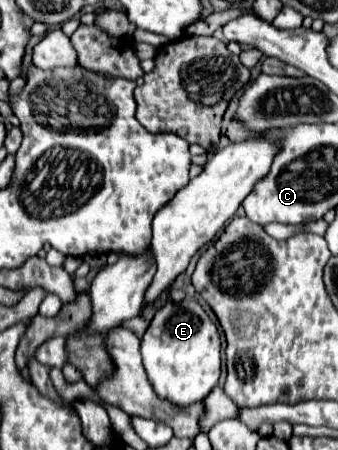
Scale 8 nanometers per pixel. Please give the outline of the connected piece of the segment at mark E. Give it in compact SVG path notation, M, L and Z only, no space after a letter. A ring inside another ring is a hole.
M185 299L181 303L169 301L155 313L149 329L145 331L145 335L141 339L141 357L143 357L145 373L147 373L149 383L157 397L169 399L175 405L193 405L193 403L203 401L219 381L219 375L221 375L219 331L197 301L193 301L193 299Z

